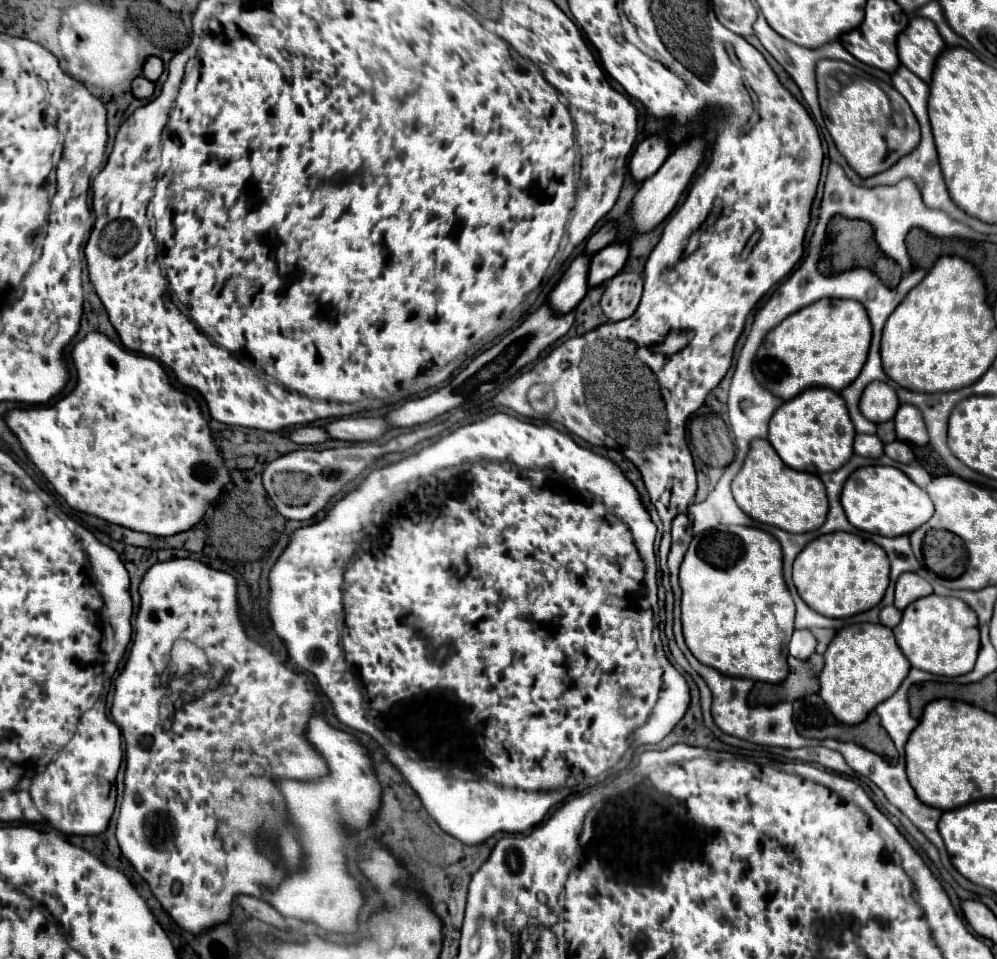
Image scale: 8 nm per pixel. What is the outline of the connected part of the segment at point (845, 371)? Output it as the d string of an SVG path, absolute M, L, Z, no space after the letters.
M820 299L774 327L760 343L752 373L756 381L772 395L788 401L810 387L828 387L842 391L862 371L872 337L872 325L866 309L854 299Z

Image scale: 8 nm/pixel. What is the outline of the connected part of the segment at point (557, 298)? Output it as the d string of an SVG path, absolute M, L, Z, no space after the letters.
M578 255L566 273L560 277L556 289L552 289L548 303L556 313L572 311L588 291L588 269L590 269L590 255Z

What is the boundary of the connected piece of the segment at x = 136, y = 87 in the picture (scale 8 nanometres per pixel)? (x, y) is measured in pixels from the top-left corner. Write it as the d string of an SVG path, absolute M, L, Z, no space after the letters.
M138 77L138 79L134 79L134 83L132 83L132 93L134 93L138 99L148 99L148 97L152 97L154 89L156 89L156 85L154 85L152 81L148 81L146 77Z

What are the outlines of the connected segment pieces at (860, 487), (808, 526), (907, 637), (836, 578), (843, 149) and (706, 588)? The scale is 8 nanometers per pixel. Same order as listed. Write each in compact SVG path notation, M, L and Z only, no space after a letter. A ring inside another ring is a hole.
M860 467L856 469L844 489L842 489L842 507L846 511L848 521L866 533L876 533L884 537L900 537L922 527L934 513L932 501L928 493L910 481L896 467Z
M754 439L746 461L732 481L732 493L738 507L760 523L780 527L788 533L806 533L822 527L828 513L826 487L820 477L788 467L766 439Z
M932 593L928 597L910 603L904 611L902 621L894 627L894 635L898 647L916 669L948 677L958 677L974 669L980 647L978 617L970 609L970 605L964 603L962 599L938 597ZM932 667L942 667L942 669L932 669Z
M852 533L820 535L804 547L794 561L792 581L808 607L834 619L852 617L878 605L886 593L890 575L888 555L872 541Z
M824 59L816 67L820 107L826 129L838 151L860 177L872 177L892 167L920 143L920 127L906 99L888 83L844 61Z
M724 525L696 535L680 567L682 631L692 655L728 677L782 683L788 677L788 643L794 631L794 601L782 577L780 543L762 529Z

